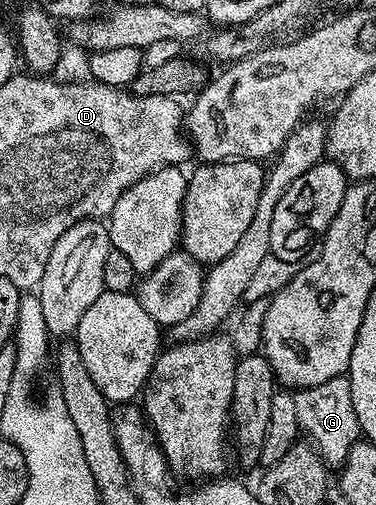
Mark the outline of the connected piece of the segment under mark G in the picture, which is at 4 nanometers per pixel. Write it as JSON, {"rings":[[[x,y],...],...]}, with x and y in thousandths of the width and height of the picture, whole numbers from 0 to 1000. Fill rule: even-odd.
{"rings":[[[926,745],[894,747],[824,770],[787,772],[779,788],[803,859],[819,867],[867,923],[912,923],[934,885],[955,871],[955,830],[944,822],[944,798],[934,798]]]}

